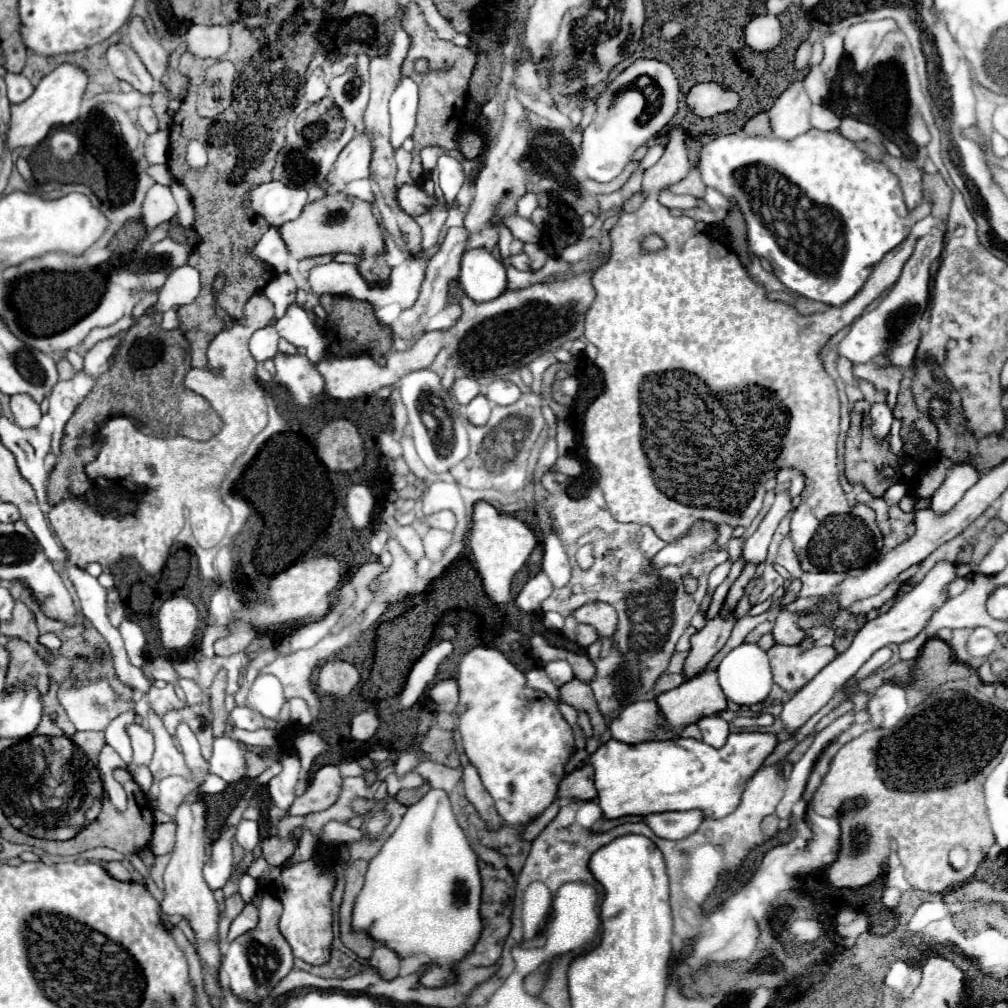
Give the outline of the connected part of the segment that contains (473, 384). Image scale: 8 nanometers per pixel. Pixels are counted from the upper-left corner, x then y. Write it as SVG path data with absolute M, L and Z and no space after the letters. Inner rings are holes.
M462 377L462 379L456 379L456 381L454 381L452 391L454 391L454 397L458 399L458 403L460 403L460 405L466 405L466 403L470 403L476 395L480 395L480 385L478 385L478 381L472 379L472 377Z

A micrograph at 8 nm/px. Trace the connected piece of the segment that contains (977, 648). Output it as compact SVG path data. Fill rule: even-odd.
M986 627L974 629L966 641L966 651L972 657L988 657L996 647L998 647L998 637Z

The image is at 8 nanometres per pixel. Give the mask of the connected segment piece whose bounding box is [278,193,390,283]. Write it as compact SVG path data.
M332 193L314 203L306 203L302 215L294 221L280 225L278 231L294 259L306 259L328 253L354 253L354 255L362 255L358 267L368 281L384 283L384 279L388 279L390 267L384 263L382 257L384 253L382 231L372 215L372 203L368 201L360 201L352 195Z

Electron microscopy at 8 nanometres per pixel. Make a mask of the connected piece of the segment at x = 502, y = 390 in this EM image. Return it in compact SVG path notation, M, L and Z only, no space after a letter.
M498 379L488 385L486 397L496 405L512 405L522 397L522 391L518 389L516 383L506 381L506 379Z

